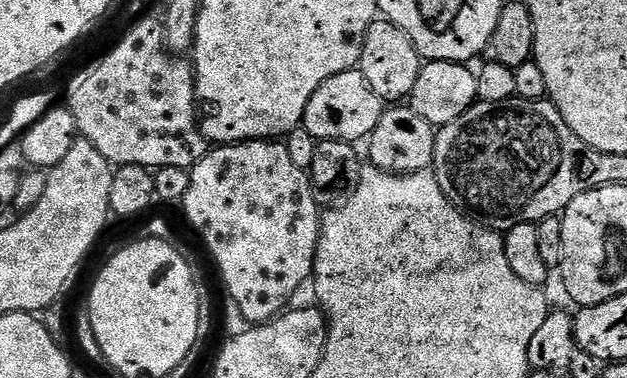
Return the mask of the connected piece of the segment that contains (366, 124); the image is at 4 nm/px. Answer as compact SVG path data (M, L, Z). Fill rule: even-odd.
M352 70L333 74L321 86L317 86L317 94L309 98L309 106L305 106L302 128L309 130L313 138L321 140L346 140L348 142L366 141L371 132L381 122L385 111L385 102L377 94L373 94L373 86L365 82L362 72Z

